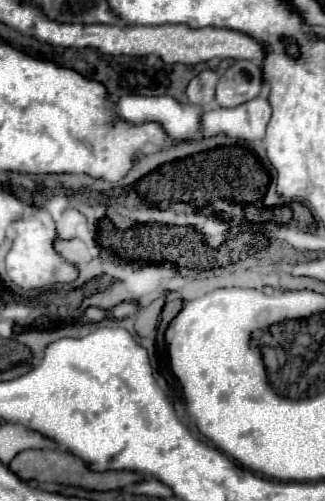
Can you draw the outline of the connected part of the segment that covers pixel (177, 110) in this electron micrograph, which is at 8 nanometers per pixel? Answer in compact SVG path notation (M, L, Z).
M168 95L122 97L114 111L128 123L158 121L170 139L196 139L200 129L200 107L182 105Z

